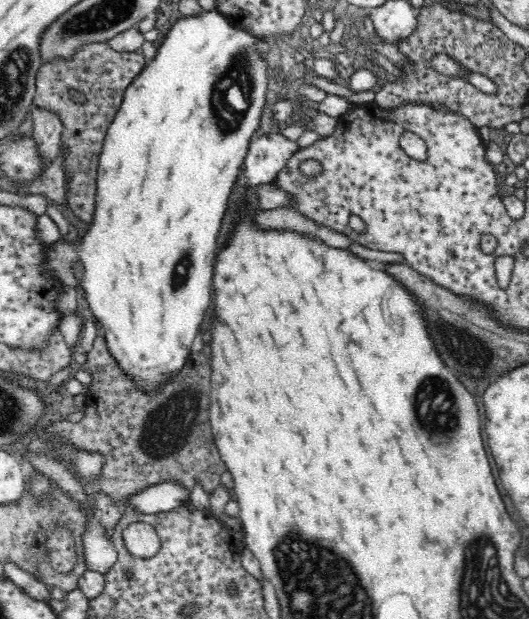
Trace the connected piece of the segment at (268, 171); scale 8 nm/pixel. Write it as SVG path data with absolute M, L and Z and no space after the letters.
M282 133L262 135L250 143L245 158L246 184L254 186L274 181L298 149L298 141L290 140Z

